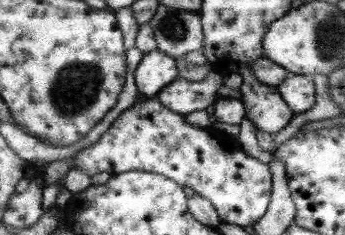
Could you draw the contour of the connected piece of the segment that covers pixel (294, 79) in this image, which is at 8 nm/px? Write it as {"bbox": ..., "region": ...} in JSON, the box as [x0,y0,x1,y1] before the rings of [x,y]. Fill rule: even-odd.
{"bbox":[277,72,315,114],"region":[[[288,72],[277,88],[294,114],[304,113],[315,104],[315,84],[304,76]]]}

